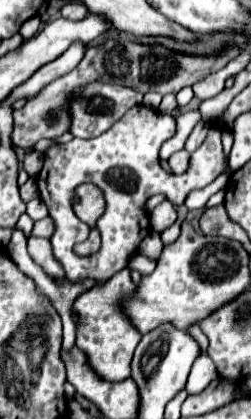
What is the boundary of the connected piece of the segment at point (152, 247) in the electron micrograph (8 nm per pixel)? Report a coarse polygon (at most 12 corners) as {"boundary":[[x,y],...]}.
{"boundary":[[152,231],[140,243],[140,253],[160,257],[160,233]]}

